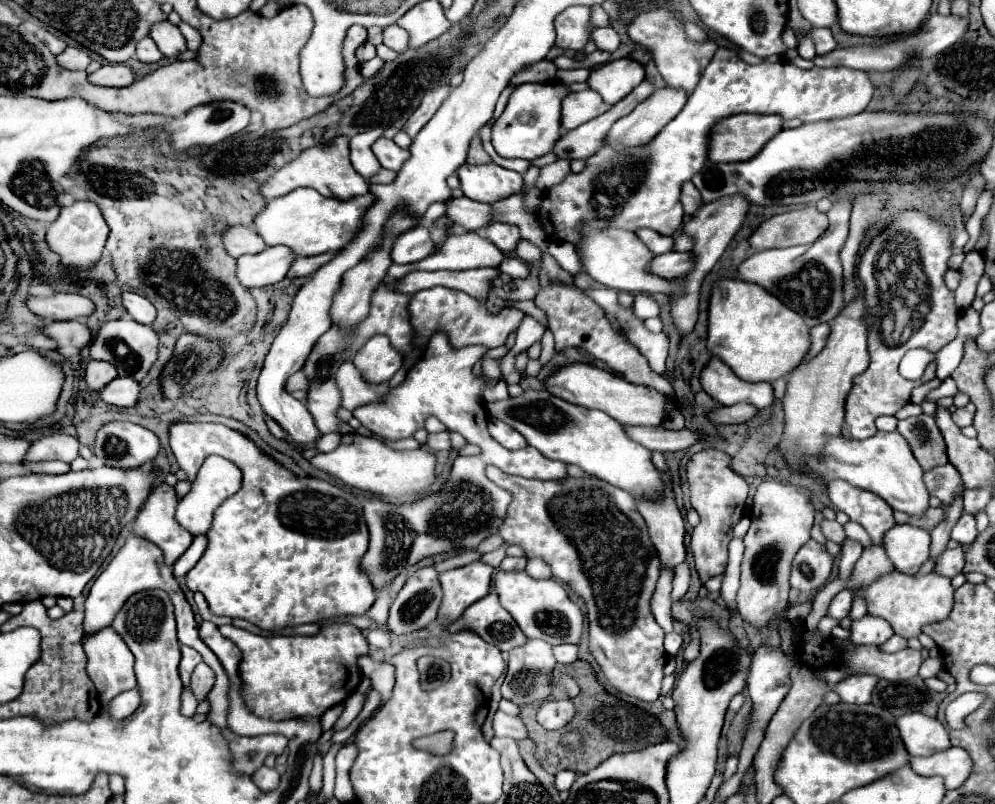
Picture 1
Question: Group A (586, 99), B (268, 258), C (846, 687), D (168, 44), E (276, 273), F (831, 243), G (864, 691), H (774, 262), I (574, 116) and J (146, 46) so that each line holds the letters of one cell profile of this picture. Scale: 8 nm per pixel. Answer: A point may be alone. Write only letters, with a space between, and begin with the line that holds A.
A I
B E
C G
D
F H
J

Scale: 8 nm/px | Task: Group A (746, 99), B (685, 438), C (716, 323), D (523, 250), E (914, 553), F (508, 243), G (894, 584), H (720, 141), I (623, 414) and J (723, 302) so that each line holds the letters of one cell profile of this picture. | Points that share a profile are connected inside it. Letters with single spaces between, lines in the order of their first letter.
A
B
C J
D
E
F
G
H
I

